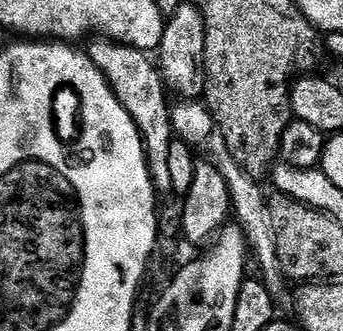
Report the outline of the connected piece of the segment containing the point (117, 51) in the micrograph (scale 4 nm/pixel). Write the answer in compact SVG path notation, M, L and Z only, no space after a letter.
M100 39L85 49L91 62L105 75L109 87L117 95L121 107L129 113L141 139L143 150L147 152L147 166L151 172L151 182L155 185L156 194L171 193L169 183L169 143L173 139L171 127L172 102L167 101L169 90L163 83L163 75L156 62L151 61L142 49L134 49L131 45L121 45L117 41Z

